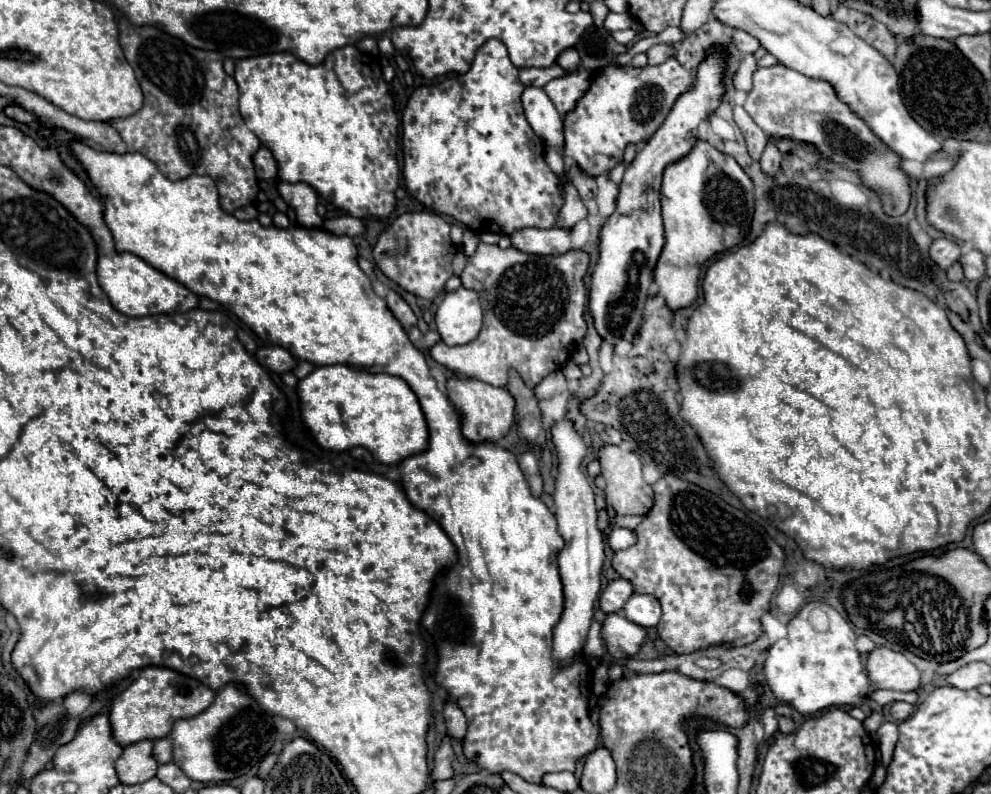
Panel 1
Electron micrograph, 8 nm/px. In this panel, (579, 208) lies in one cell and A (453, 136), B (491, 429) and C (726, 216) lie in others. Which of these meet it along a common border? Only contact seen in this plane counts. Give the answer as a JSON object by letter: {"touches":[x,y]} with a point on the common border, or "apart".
{"A":{"touches":[562,200]},"B":"apart","C":"apart"}

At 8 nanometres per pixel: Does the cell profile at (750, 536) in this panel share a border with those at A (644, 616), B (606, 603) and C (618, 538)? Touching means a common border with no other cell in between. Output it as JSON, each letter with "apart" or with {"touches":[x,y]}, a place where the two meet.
{"A":{"touches":[657,600]},"B":{"touches":[629,583]},"C":{"touches":[631,545]}}

